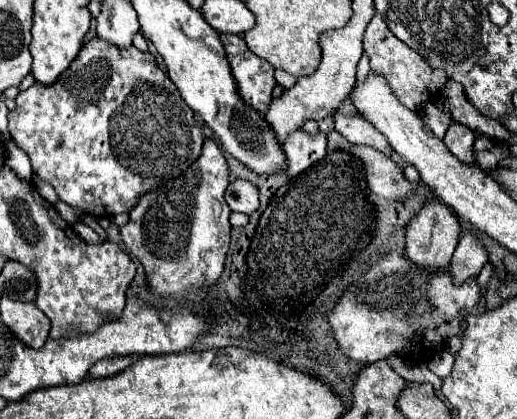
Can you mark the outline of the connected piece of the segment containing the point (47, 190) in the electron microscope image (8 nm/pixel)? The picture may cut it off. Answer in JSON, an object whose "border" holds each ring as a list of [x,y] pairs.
{"border":[[[34,176],[34,186],[36,186],[36,190],[38,190],[46,200],[50,200],[52,204],[58,200],[58,196],[56,196],[54,188],[52,188],[48,182],[44,182],[44,180],[40,180],[40,178],[36,178],[36,176]]]}

